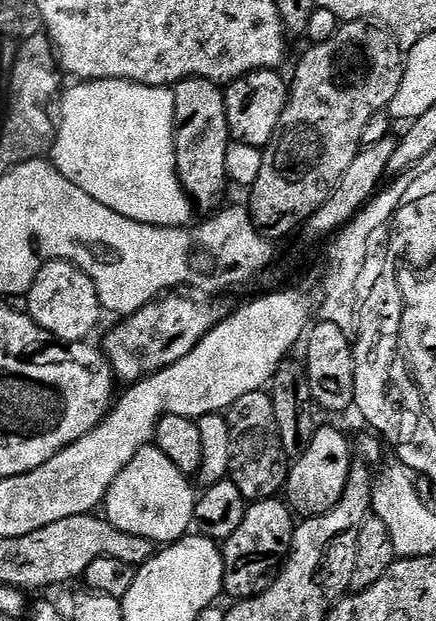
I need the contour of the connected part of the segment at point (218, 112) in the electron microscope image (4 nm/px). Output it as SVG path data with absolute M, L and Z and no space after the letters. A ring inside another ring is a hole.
M194 76L191 80L182 80L175 85L176 119L179 121L176 130L176 172L180 176L180 184L188 193L193 205L215 209L224 191L230 188L228 171L226 170L226 154L232 140L230 126L226 122L226 102L221 85L212 80L204 80L201 76Z

